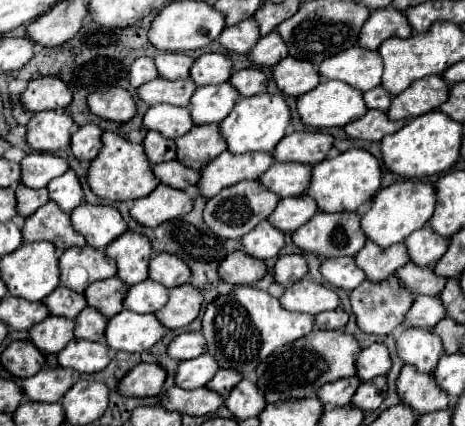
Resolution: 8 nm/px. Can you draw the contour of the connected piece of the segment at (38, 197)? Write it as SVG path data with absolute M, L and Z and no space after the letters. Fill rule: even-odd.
M23 184L17 186L17 212L19 216L27 218L29 214L33 214L37 208L41 208L43 204L49 202L49 192L47 188L39 188L39 190L33 190L33 188L27 188Z

